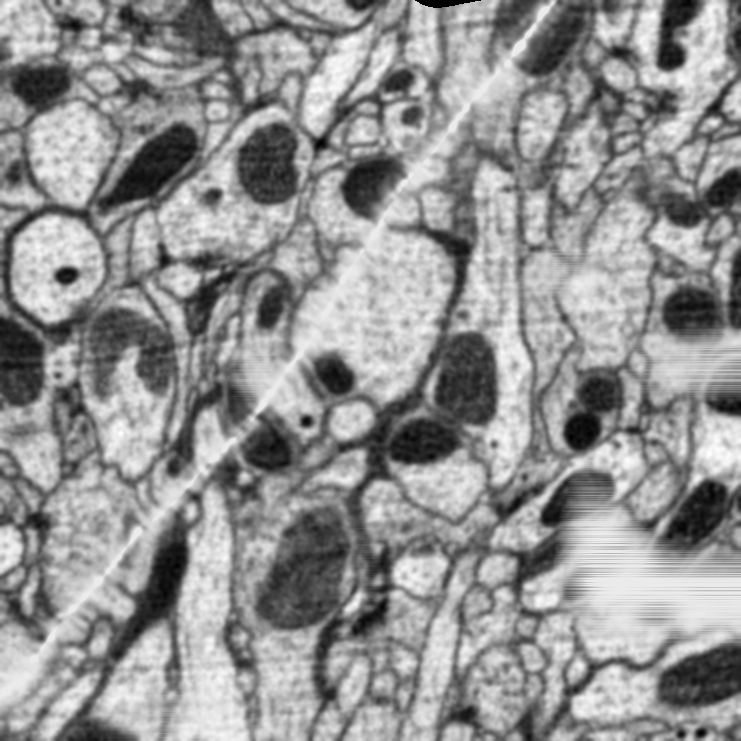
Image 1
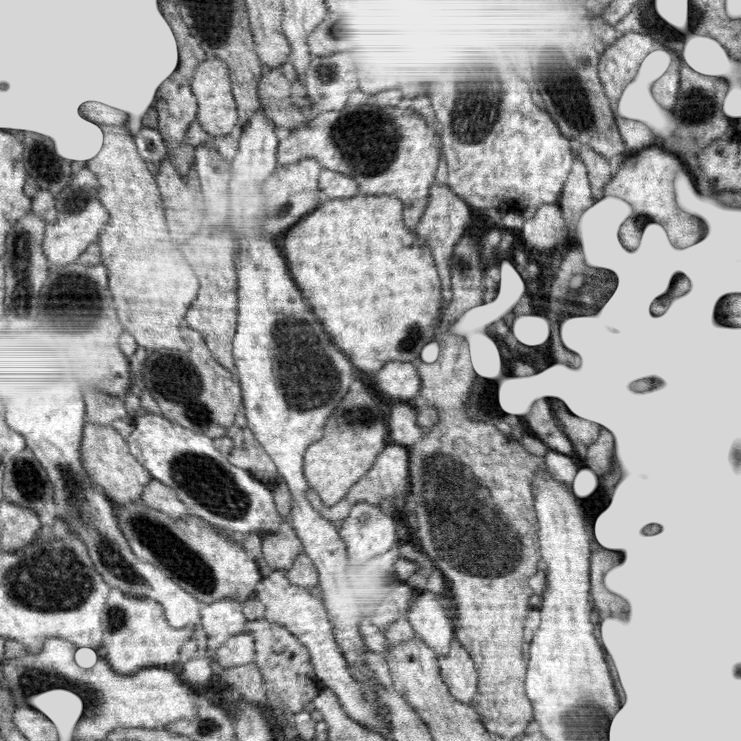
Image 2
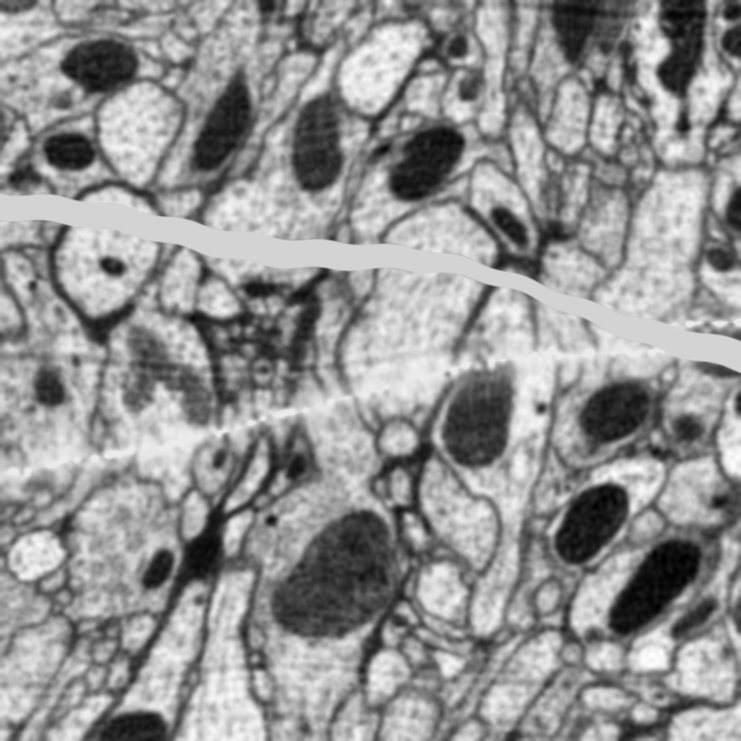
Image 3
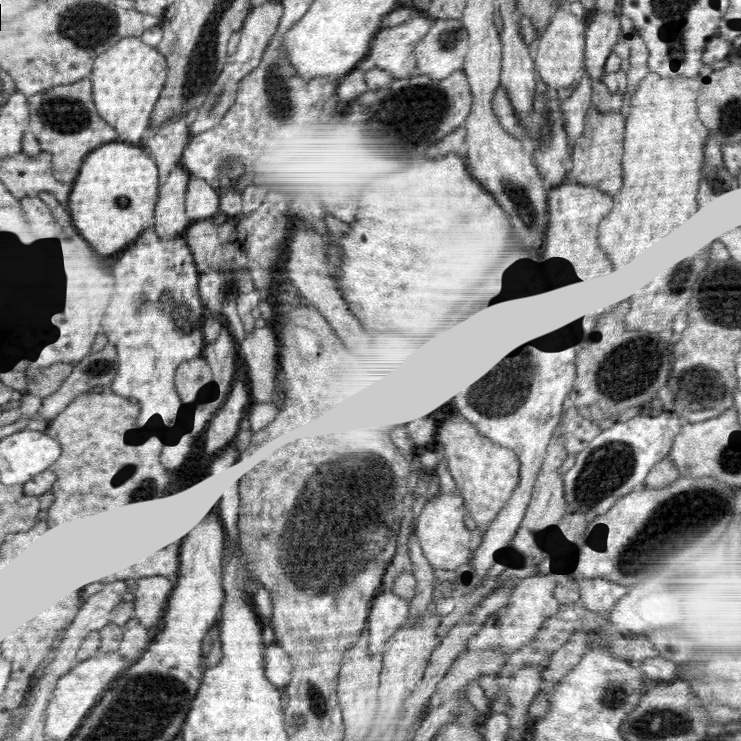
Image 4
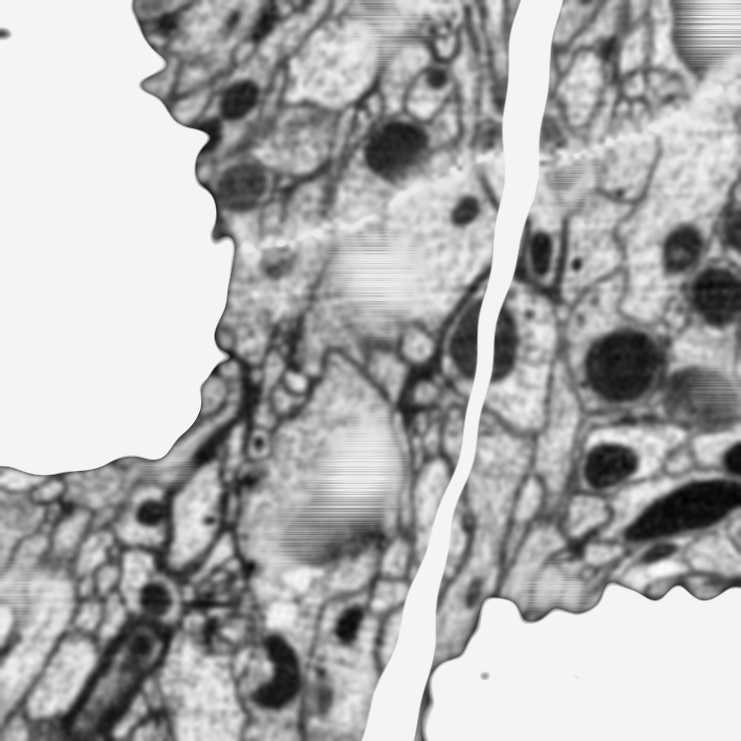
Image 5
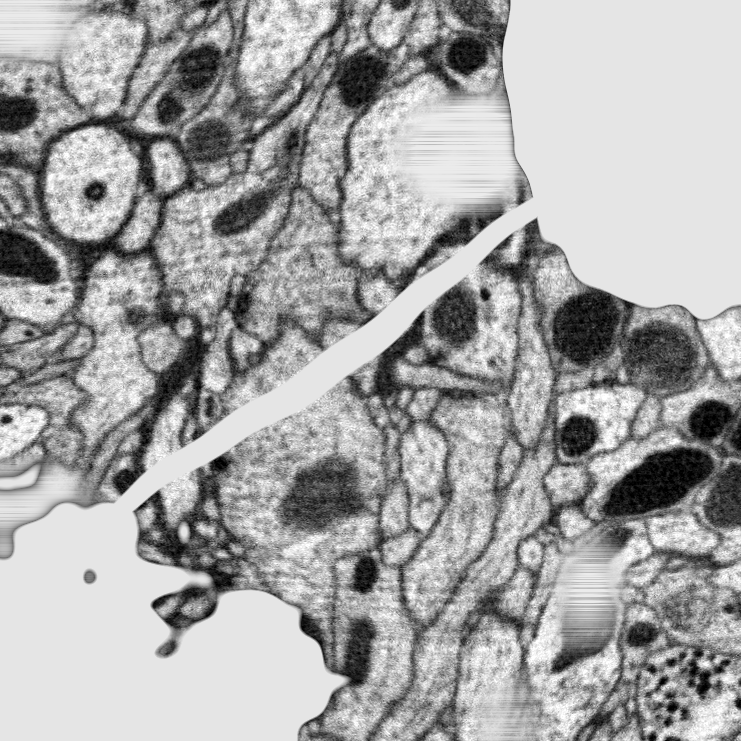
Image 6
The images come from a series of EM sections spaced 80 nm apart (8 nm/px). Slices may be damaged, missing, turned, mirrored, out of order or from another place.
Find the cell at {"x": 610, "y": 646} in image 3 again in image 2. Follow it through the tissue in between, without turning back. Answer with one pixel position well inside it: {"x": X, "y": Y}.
{"x": 224, "y": 620}

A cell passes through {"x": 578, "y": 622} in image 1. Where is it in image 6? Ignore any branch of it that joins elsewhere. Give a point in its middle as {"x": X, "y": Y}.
{"x": 679, "y": 533}

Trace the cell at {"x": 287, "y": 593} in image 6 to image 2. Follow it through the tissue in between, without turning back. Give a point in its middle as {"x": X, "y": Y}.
{"x": 473, "y": 486}

